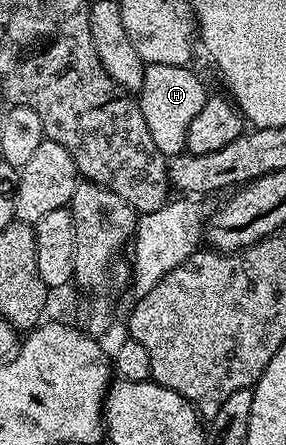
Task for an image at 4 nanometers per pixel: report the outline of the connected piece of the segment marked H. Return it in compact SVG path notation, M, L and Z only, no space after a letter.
M147 64L144 70L142 89L136 94L140 110L144 114L144 123L148 125L148 134L152 134L152 142L156 142L156 150L167 158L181 156L186 152L188 126L192 126L192 118L200 114L208 95L208 89L202 80L193 72L193 67L160 66Z

